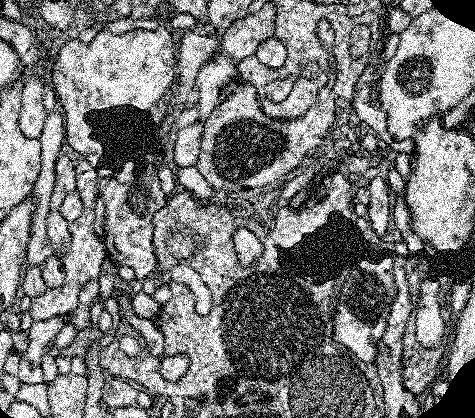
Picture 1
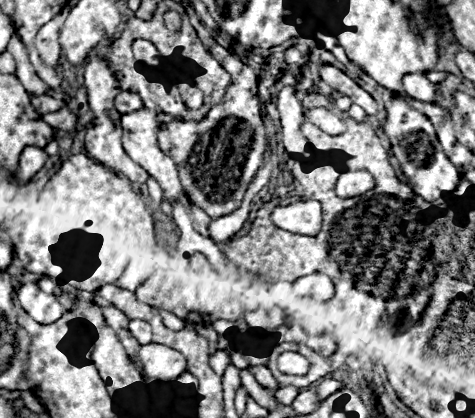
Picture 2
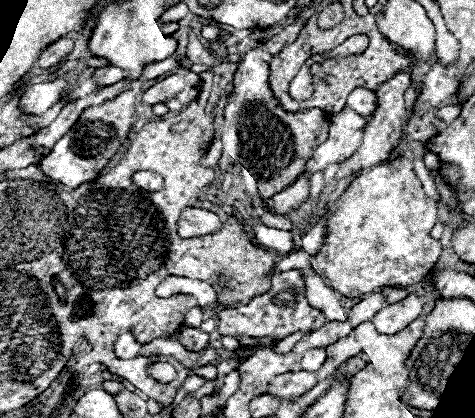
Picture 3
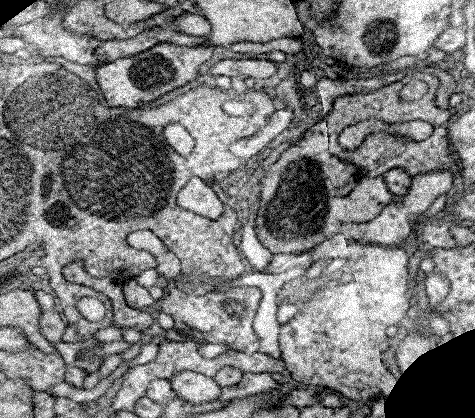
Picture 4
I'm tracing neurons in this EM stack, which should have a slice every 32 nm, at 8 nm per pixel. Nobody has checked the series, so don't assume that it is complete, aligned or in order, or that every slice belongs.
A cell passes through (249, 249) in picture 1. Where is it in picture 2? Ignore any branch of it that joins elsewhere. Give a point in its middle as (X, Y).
(306, 218)

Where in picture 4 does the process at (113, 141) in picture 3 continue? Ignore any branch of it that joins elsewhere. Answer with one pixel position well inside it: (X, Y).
(160, 69)

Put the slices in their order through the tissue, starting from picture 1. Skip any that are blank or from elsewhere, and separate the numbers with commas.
1, 3, 4, 2

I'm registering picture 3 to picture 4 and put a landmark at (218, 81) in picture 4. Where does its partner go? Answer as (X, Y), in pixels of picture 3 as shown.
(153, 112)

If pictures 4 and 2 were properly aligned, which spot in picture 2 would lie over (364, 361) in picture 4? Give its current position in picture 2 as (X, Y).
(45, 229)

